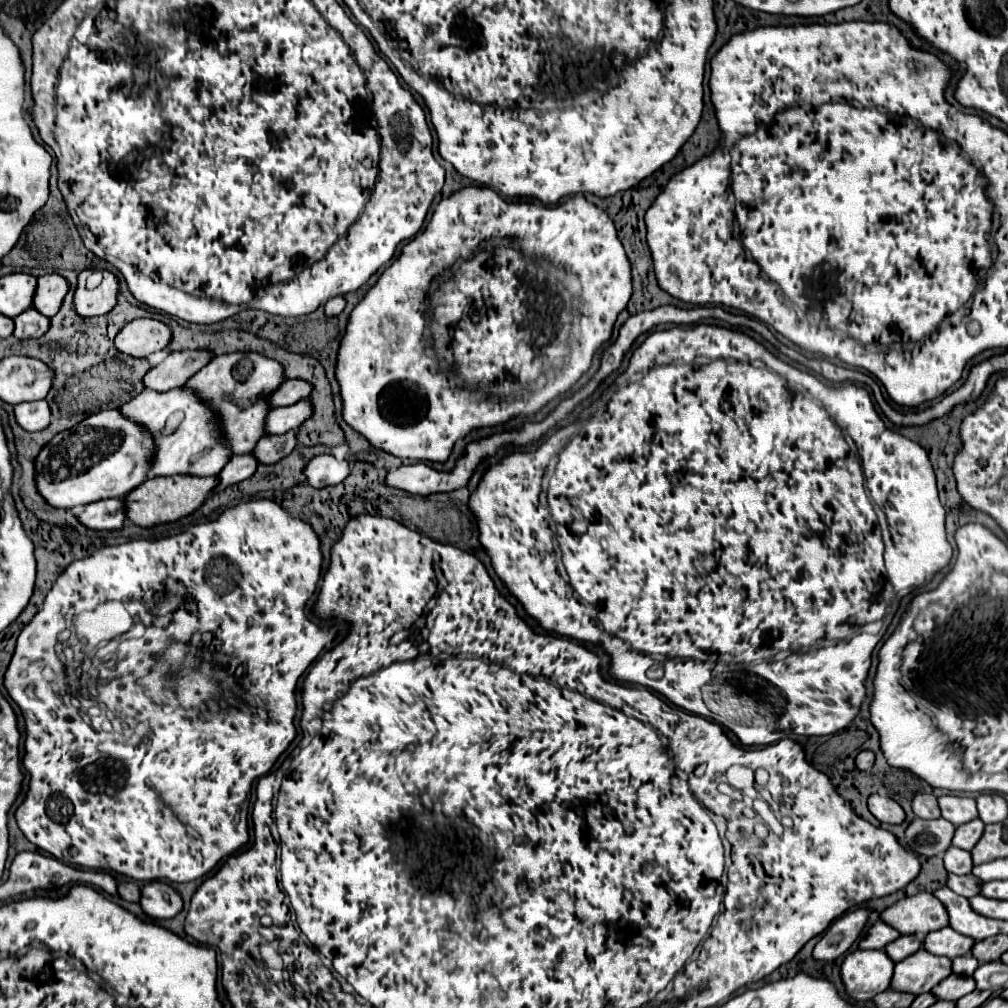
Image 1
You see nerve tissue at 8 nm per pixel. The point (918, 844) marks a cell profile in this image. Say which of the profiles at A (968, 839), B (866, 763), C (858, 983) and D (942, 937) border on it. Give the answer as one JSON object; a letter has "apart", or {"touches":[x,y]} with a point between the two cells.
{"A":{"touches":[953,835]},"B":"apart","C":"apart","D":"apart"}

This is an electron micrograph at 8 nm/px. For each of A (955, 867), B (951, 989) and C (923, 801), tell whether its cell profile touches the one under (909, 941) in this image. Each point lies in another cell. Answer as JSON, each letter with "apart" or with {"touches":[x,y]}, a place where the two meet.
{"A":"apart","B":"apart","C":"apart"}

